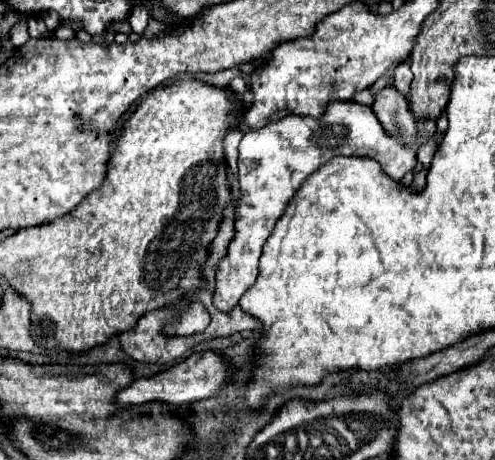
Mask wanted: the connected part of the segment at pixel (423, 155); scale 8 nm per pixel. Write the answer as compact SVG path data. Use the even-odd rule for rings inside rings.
M431 138L426 144L422 145L417 152L417 159L420 160L422 166L430 168L430 160L436 151L436 142L434 138Z

